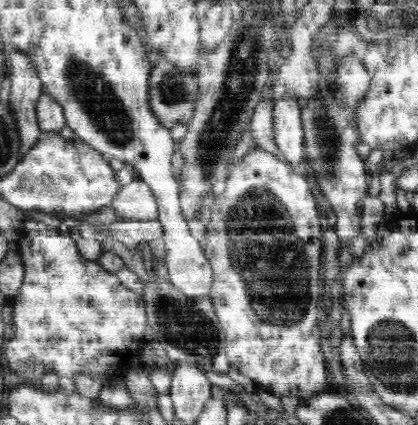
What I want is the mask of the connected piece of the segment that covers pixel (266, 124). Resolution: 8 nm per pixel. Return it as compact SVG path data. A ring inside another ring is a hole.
M262 100L256 104L253 116L250 120L250 131L254 137L254 143L258 143L260 150L278 154L278 145L274 141L273 129L273 103Z

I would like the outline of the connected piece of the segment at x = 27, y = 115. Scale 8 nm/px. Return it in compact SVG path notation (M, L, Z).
M14 51L8 54L8 60L12 63L9 107L19 132L20 154L24 156L43 133L37 121L37 102L42 94L42 86L28 56Z

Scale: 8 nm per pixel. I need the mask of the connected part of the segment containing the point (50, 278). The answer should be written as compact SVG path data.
M27 218L17 241L25 276L19 292L11 298L15 332L4 348L10 368L33 383L39 383L47 372L73 380L76 374L101 376L104 384L123 379L136 362L141 362L140 350L149 340L142 295L123 286L116 273L84 258L79 252L74 232L56 228L56 224L48 224L48 220Z

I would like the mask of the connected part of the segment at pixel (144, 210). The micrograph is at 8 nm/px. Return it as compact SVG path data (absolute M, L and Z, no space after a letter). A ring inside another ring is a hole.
M144 179L124 185L112 206L123 220L154 220L158 217L157 199Z

